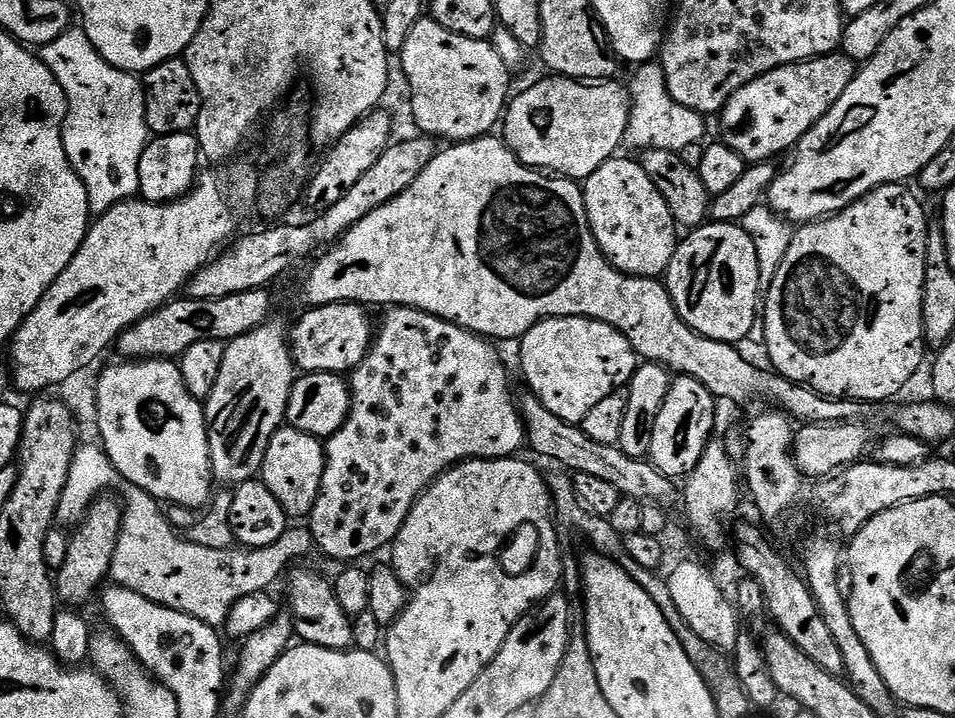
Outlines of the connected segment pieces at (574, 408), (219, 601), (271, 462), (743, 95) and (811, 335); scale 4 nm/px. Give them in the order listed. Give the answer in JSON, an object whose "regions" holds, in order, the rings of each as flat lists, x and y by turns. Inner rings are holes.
{"regions":[[[551,316,549,320,540,320,519,344,520,368,524,371,525,382,532,387,529,388,531,395,537,396,550,414,577,426,583,425,586,414,590,414,590,410,594,410,602,398,623,389,638,367,636,351,617,328,585,316]],[[129,487,127,491,128,497,123,497,122,500,124,520,120,523,120,537,116,540,112,559,111,583,121,584,124,588,150,598,156,604,185,612,207,624,223,625,227,621,231,608,240,599,256,591,269,591,272,588,271,584,280,575,283,577,289,571,288,563,296,556,296,540,292,537,293,533,288,530,273,545,261,548,245,550,243,547,236,546,227,552,206,550,206,546,198,546,178,535,177,530,168,523,165,509,150,493,133,487]],[[281,426,274,438,270,438,270,446,266,446,264,455,262,481,281,503,287,517,311,517,320,493,325,455,325,445,317,437,291,426]],[[833,54,787,64,742,86,719,113,723,143,728,144,748,164,763,164,779,152,795,149,815,124,842,98,858,68,849,56]],[[903,183,881,184,873,192,868,192,860,200,853,202,850,207,825,219,797,227,792,233,790,250,786,250,786,258,782,258,782,266,778,266,778,274,774,274,774,282,768,287,762,300,764,344,768,347,767,363,788,380,793,380,796,384,805,384,821,396,833,400,877,402,876,400,888,400,891,396,898,395,915,378,916,371,924,364,926,345,922,300,926,282,926,242,929,227,930,221,920,205,919,198]]]}

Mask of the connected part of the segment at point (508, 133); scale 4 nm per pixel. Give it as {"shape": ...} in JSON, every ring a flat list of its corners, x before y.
{"shape":[[555,74,549,75,546,78,540,78,536,85,530,86,525,92,516,92,511,97,510,103,507,105,506,111,502,117,502,139,507,144,508,149,518,157,522,163,528,168,535,168,537,170,547,170,549,173,555,174,560,178,567,178,577,182,583,182,587,176,594,174,594,170,598,170,598,166,602,166,607,160,613,159,617,155,616,152,625,143,624,135,626,134,626,126,628,119,632,113,632,106,630,103,630,92,627,87,624,88,617,82,585,82,583,80,570,80,566,76,557,76]]}

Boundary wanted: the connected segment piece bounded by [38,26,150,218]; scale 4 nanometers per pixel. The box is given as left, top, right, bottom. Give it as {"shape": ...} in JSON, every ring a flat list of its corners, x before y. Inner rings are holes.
{"shape":[[76,26,54,38,52,44,43,45,38,55,58,78,68,99,66,158,86,186,93,217,99,218,124,200,133,199,140,190,138,166,150,139,143,83,133,73,106,62,87,34]]}

